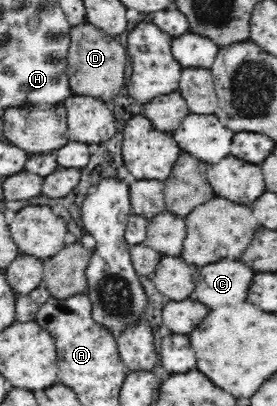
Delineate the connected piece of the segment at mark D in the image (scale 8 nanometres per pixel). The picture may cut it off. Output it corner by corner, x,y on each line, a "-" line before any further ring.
88,23
71,26
70,49
67,55
67,76
71,93
74,96
92,96
102,102
110,101
120,93
124,85
124,69
126,69
126,53
114,36

